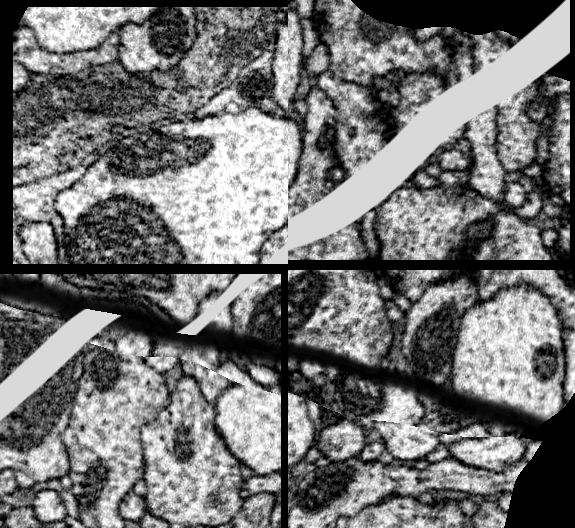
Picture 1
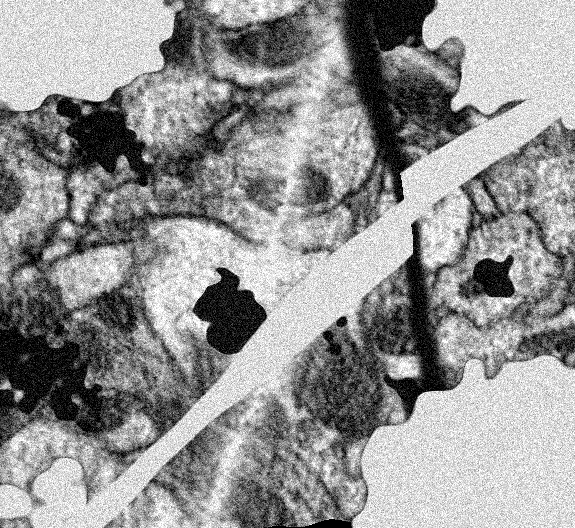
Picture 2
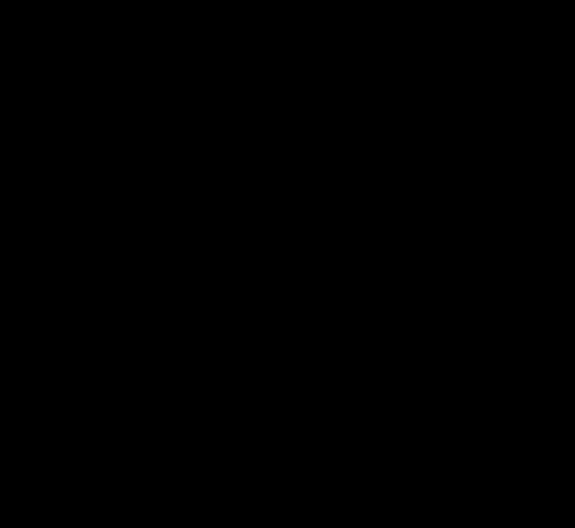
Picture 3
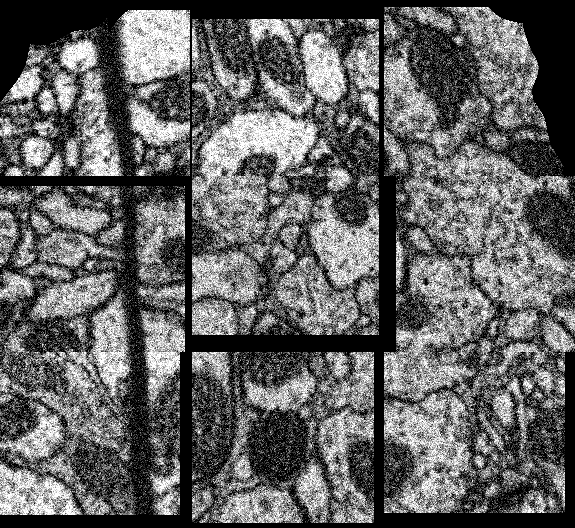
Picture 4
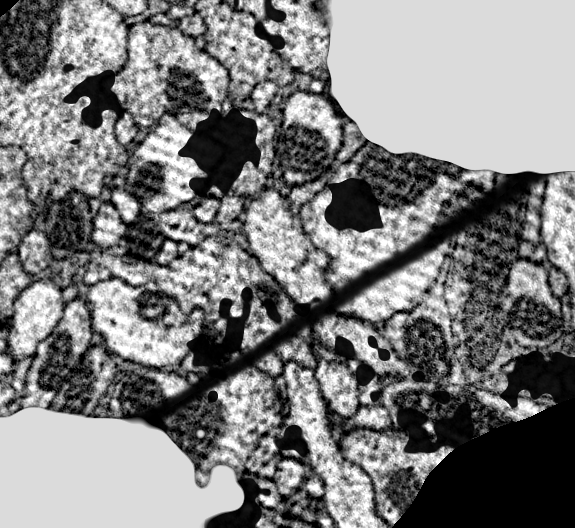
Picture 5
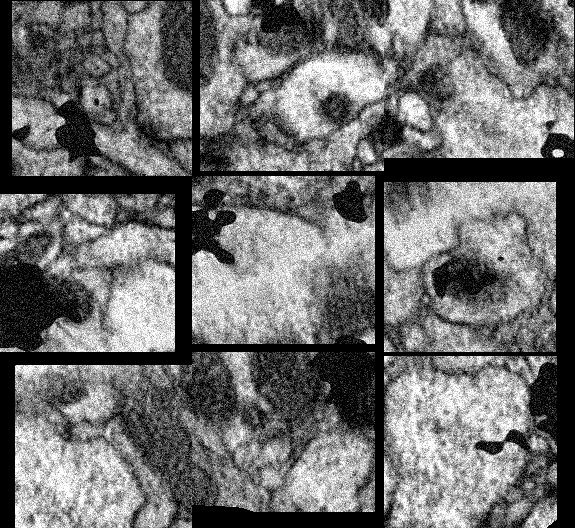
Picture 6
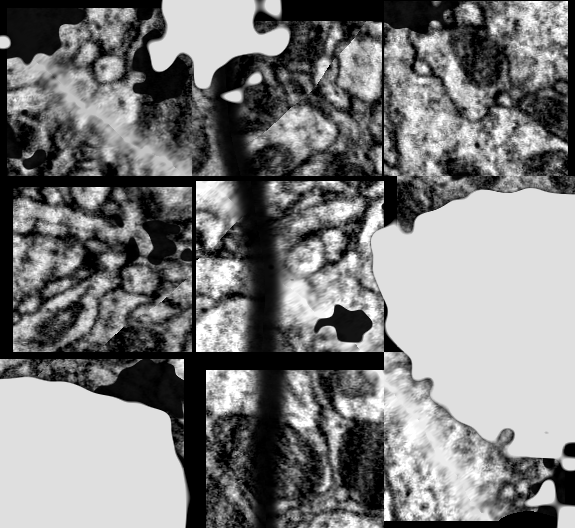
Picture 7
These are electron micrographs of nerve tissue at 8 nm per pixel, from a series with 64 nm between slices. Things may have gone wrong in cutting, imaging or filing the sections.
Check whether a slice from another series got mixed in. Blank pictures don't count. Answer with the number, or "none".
none

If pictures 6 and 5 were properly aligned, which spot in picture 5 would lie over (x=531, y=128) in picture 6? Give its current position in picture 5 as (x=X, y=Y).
(x=37, y=126)

